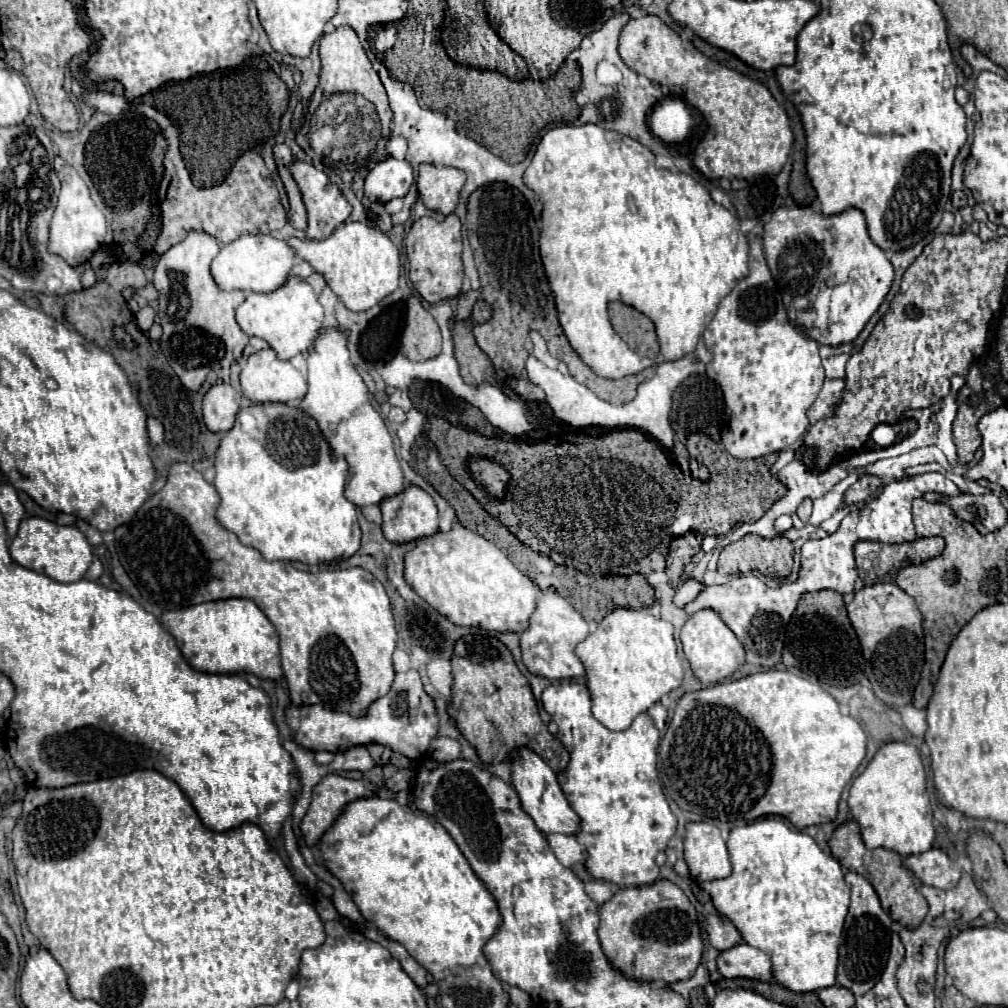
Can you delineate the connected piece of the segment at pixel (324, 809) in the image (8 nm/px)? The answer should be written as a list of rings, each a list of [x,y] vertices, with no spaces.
[[[336,773],[324,775],[312,791],[312,803],[300,823],[300,831],[304,835],[306,845],[318,843],[322,833],[342,813],[346,803],[372,795],[376,795],[376,785],[368,781],[354,781],[348,777],[340,777]]]

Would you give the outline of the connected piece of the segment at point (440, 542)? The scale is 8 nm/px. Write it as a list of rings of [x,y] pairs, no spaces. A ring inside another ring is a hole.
[[[454,523],[448,533],[434,533],[416,541],[416,547],[404,555],[404,579],[406,583],[430,605],[448,617],[456,625],[480,627],[486,631],[514,631],[522,633],[528,627],[528,619],[536,609],[536,597],[543,592],[526,575],[522,575],[514,563],[502,553],[494,543],[486,541],[482,535]]]

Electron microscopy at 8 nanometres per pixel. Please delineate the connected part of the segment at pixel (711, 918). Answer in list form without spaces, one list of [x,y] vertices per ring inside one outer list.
[[[714,913],[714,915],[706,915],[706,935],[712,947],[716,947],[718,951],[730,949],[736,943],[742,943],[740,933],[736,931],[736,927],[722,915]]]

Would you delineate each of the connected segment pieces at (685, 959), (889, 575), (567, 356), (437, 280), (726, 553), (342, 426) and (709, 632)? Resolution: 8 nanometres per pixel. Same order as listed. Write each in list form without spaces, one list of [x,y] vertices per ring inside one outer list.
[[[660,879],[652,885],[618,889],[600,905],[598,937],[604,955],[628,979],[676,983],[690,979],[702,959],[702,937],[696,909],[680,887]]]
[[[924,537],[900,545],[886,545],[876,541],[858,541],[854,545],[856,565],[864,585],[892,581],[900,567],[928,561],[932,557],[938,557],[942,551],[944,551],[942,537]]]
[[[490,183],[490,185],[484,185],[480,189],[476,189],[470,199],[468,199],[468,215],[466,215],[466,227],[468,227],[468,239],[470,239],[470,245],[474,249],[474,261],[476,261],[476,267],[478,267],[478,275],[480,275],[480,283],[482,283],[482,289],[480,291],[468,291],[468,293],[462,293],[458,297],[458,309],[456,309],[456,319],[466,319],[470,313],[472,313],[472,305],[478,301],[478,299],[484,299],[488,303],[492,303],[492,319],[484,325],[476,325],[474,327],[474,337],[476,337],[476,343],[478,347],[490,357],[490,361],[494,363],[494,369],[498,373],[498,377],[504,377],[506,385],[512,387],[522,399],[526,401],[544,401],[544,391],[540,387],[536,387],[528,377],[526,377],[526,359],[528,357],[522,357],[520,351],[518,351],[518,339],[520,337],[528,337],[530,331],[538,331],[546,343],[548,343],[548,349],[556,349],[556,355],[558,359],[562,359],[566,365],[568,365],[568,371],[570,375],[580,381],[582,385],[586,385],[588,389],[592,389],[600,399],[606,399],[610,403],[616,403],[616,405],[622,405],[626,401],[630,401],[634,395],[636,395],[636,387],[650,379],[654,375],[654,369],[644,369],[636,375],[628,375],[620,381],[614,381],[614,379],[604,379],[604,377],[598,377],[580,357],[578,353],[570,347],[560,323],[558,323],[558,313],[556,313],[556,305],[554,305],[554,295],[548,287],[548,281],[546,281],[546,273],[544,273],[544,267],[542,267],[542,261],[540,261],[540,253],[538,253],[538,231],[536,231],[536,225],[534,225],[534,219],[532,219],[532,213],[530,213],[530,205],[528,201],[524,199],[524,195],[506,185],[506,183]]]
[[[448,215],[442,223],[430,217],[422,217],[414,221],[406,237],[410,281],[414,289],[428,303],[438,303],[442,299],[452,299],[460,295],[462,277],[464,277],[464,265],[460,253],[462,253],[462,237],[460,237],[460,219],[456,215]]]
[[[744,535],[736,543],[720,551],[718,571],[724,575],[738,575],[758,569],[762,575],[788,577],[792,571],[794,547],[786,537],[764,539],[760,535]]]
[[[320,329],[314,347],[308,353],[308,393],[298,403],[298,409],[316,419],[324,439],[328,439],[328,445],[332,447],[332,459],[346,459],[350,474],[344,489],[346,499],[356,507],[378,505],[384,497],[404,491],[406,483],[386,423],[372,407],[368,387],[352,365],[346,343],[346,329]]]
[[[704,609],[694,613],[682,627],[680,631],[680,641],[682,641],[682,649],[684,655],[694,671],[694,675],[704,683],[704,685],[712,685],[712,683],[720,683],[726,677],[734,675],[738,671],[738,667],[744,665],[744,647],[742,643],[736,639],[736,635],[726,627],[726,623],[720,619],[720,615],[712,609]]]

